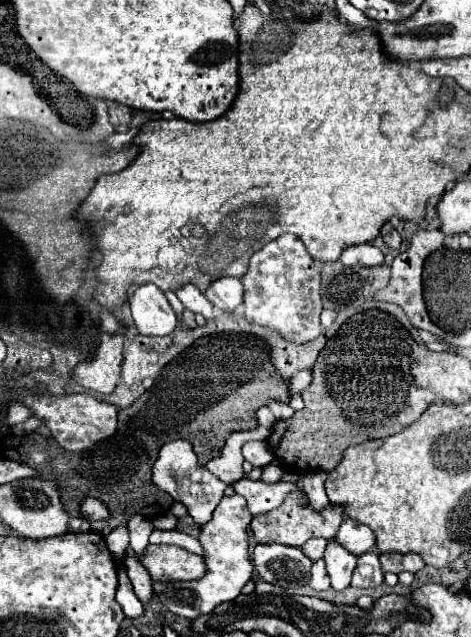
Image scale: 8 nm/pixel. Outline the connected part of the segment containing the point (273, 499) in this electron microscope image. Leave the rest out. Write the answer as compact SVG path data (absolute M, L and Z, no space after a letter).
M238 480L234 484L234 490L238 494L242 494L248 500L248 508L252 512L252 516L258 514L266 514L272 512L274 508L282 506L282 502L286 500L286 496L290 496L292 492L302 496L302 488L298 482L276 482L276 484L266 484L262 480Z

